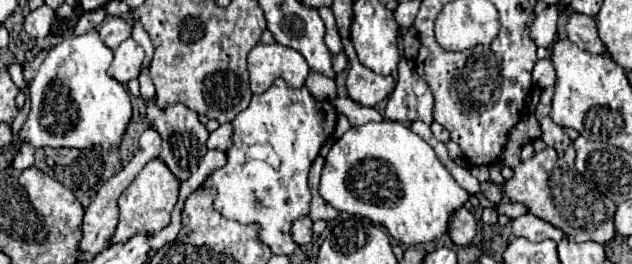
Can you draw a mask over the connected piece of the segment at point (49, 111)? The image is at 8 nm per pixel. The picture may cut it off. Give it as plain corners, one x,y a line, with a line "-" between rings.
91,29
85,35
67,37
55,45
29,83
31,111
19,131
19,141
31,143
35,149
117,147
131,119
131,101
127,89
107,75
111,61
113,51
105,45
97,29

